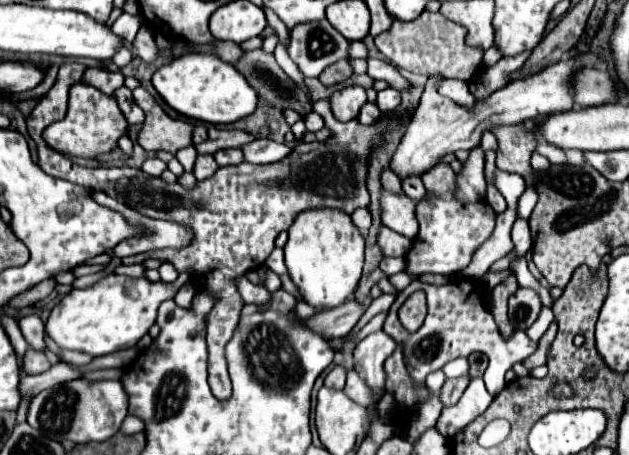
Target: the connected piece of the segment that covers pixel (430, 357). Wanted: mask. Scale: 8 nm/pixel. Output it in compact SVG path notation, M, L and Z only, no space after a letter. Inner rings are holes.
M413 280L399 296L395 298L389 316L383 324L383 332L389 334L397 344L403 346L405 350L405 366L415 382L425 382L425 376L431 374L433 370L443 368L447 362L459 358L459 356L469 356L473 352L483 352L489 358L488 367L484 373L483 380L490 394L497 396L505 388L505 372L513 368L513 364L525 360L533 352L533 342L525 332L515 332L513 340L503 340L503 336L497 330L497 324L489 310L481 302L483 286L475 284L477 280L461 280L461 282L451 282L443 286L433 286L425 284L421 280ZM423 290L427 294L427 316L423 326L417 332L407 332L399 318L397 310L401 304L411 296L413 292Z

